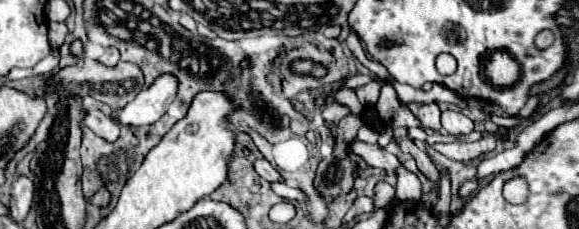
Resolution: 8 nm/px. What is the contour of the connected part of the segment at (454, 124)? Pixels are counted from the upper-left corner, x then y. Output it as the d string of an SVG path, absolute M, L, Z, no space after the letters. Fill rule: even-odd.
M451 109L443 111L441 113L441 123L443 123L443 129L451 135L473 131L473 121L469 117L465 117L461 111L451 111Z

